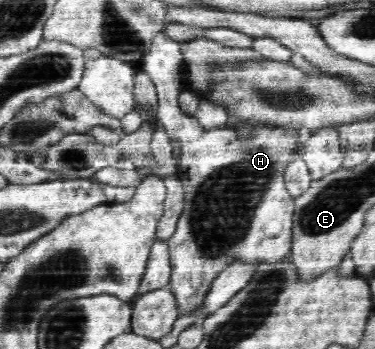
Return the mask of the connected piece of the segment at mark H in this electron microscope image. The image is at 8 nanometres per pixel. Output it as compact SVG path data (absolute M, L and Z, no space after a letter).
M162 31L153 38L153 42L151 42L151 46L149 50L142 56L141 60L138 63L139 69L145 71L149 77L151 77L151 81L153 81L153 85L156 87L156 96L158 98L158 118L159 125L162 126L163 129L166 130L166 134L169 137L171 142L177 141L180 145L180 152L177 154L179 158L179 167L178 173L176 176L180 176L183 180L184 186L184 207L183 212L180 213L179 222L177 222L176 232L173 234L168 240L168 255L170 256L171 261L171 278L168 286L172 290L172 293L175 295L176 303L178 304L178 309L180 313L186 313L188 310L195 309L196 306L199 306L200 302L207 296L209 289L211 288L213 280L217 278L217 275L225 270L226 266L233 264L234 262L243 262L243 263L251 263L259 261L281 261L283 258L289 258L292 254L292 228L293 228L293 215L294 215L294 197L289 194L289 191L286 189L284 172L287 166L289 166L289 162L297 156L297 152L303 146L301 142L297 141L296 134L289 134L286 129L279 127L278 130L275 131L259 131L258 134L255 134L253 138L249 140L249 142L237 142L237 136L234 131L229 130L229 127L223 126L222 128L217 128L211 131L207 131L207 129L203 129L199 125L199 121L197 118L192 117L191 119L187 119L187 117L183 116L181 112L181 108L178 104L178 97L182 93L183 90L183 81L182 81L182 67L183 67L183 53L182 48L180 47L180 42L176 40L171 40L166 34L163 34Z

